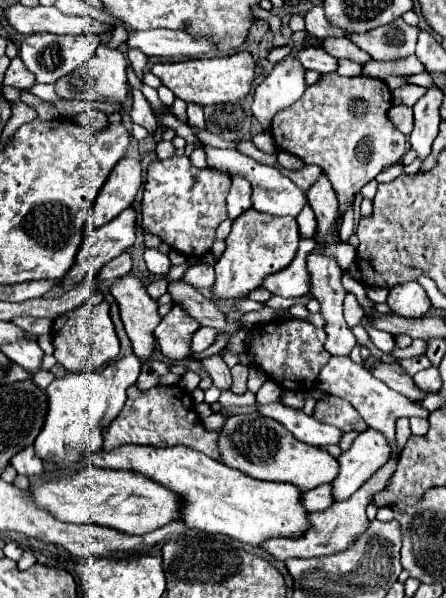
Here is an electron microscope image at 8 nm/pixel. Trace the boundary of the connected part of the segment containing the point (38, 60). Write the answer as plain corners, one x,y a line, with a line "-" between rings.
30,34
20,44
20,58
24,60
26,68
36,76
36,82
54,84
62,76
70,74
72,70
76,70
78,66
88,62
88,58
92,58
96,54
98,46
100,46
100,38
90,36
90,34
86,34
86,36
84,34
78,34
78,36
70,36
70,34
68,36

